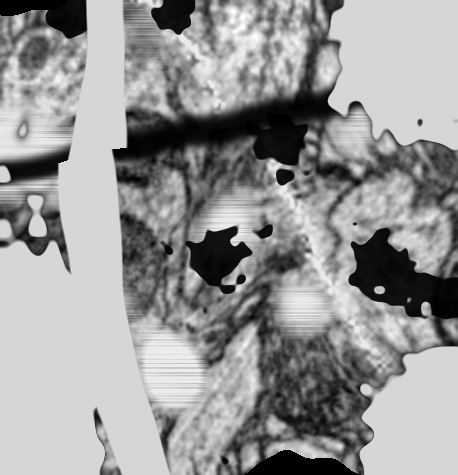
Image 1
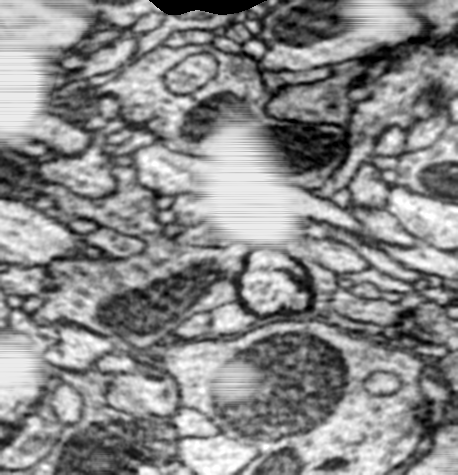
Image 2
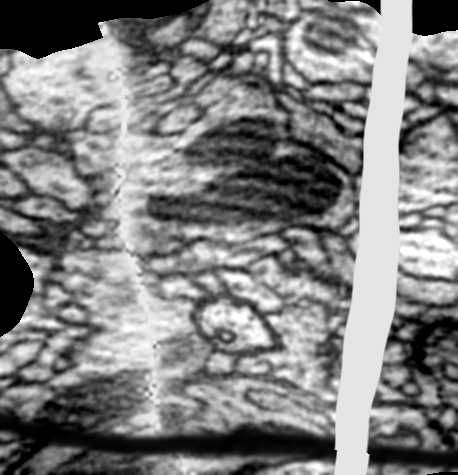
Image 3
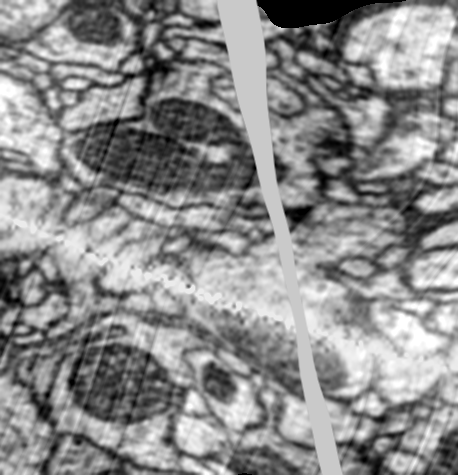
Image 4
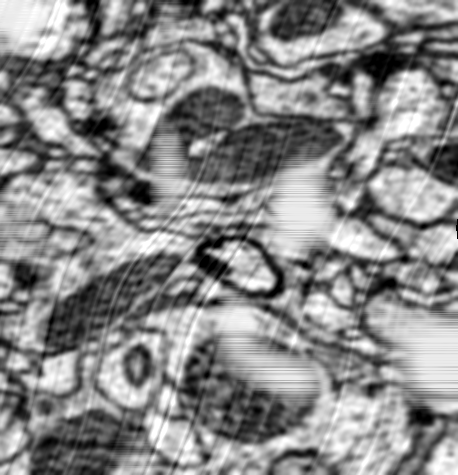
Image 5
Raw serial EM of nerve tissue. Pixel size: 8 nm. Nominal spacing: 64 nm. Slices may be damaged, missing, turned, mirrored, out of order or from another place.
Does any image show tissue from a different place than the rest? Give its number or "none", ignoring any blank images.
1

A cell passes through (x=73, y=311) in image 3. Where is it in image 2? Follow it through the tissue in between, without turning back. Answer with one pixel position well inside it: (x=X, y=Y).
(x=84, y=227)

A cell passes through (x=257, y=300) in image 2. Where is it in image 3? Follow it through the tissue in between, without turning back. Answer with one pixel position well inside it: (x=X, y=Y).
(x=249, y=332)

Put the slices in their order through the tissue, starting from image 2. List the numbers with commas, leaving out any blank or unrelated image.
2, 5, 4, 3

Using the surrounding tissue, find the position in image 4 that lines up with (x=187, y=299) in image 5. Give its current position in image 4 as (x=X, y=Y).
(x=168, y=322)

